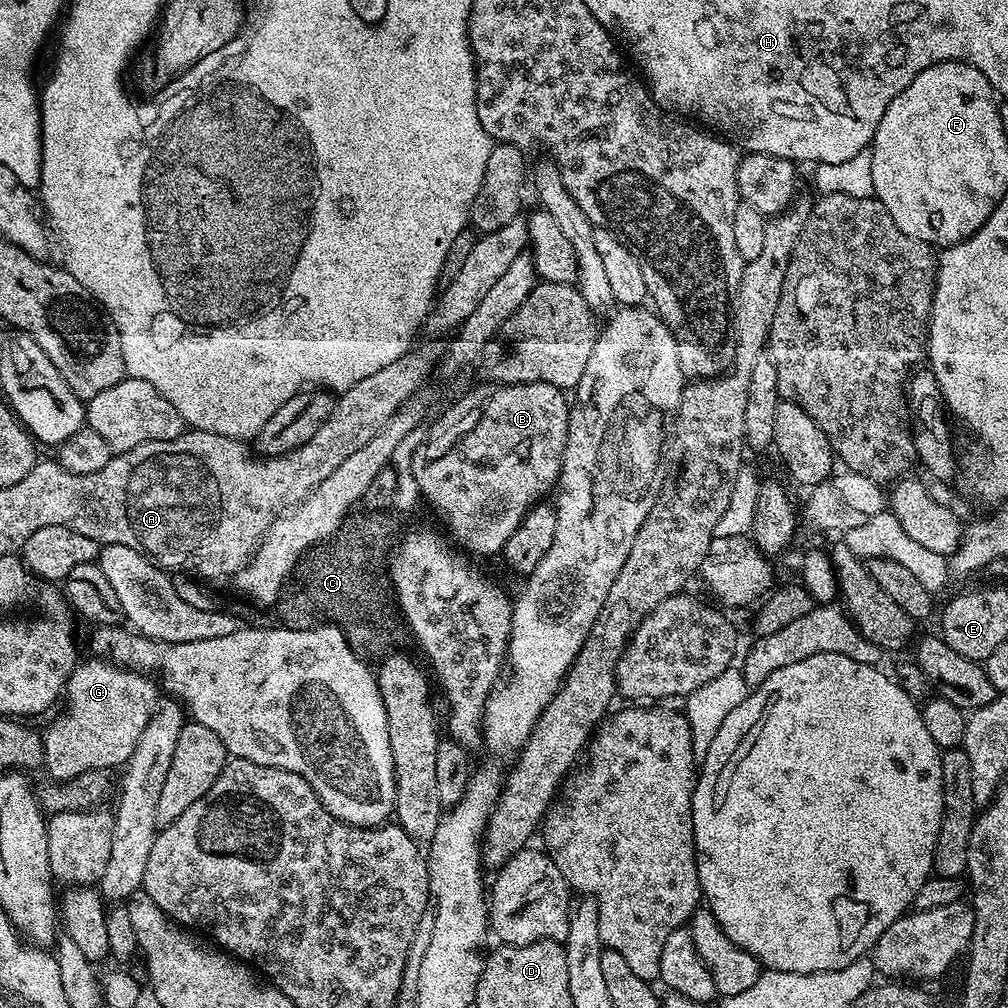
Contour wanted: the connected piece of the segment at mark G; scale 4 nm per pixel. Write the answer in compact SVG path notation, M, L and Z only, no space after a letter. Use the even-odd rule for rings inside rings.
M91 658L85 662L77 663L76 669L72 671L72 676L68 679L68 687L66 689L66 701L68 700L68 713L65 714L61 720L56 721L50 725L48 732L43 733L44 737L44 762L43 767L48 768L48 772L53 781L63 782L65 780L73 780L78 778L78 774L86 774L93 770L108 770L111 769L111 764L118 764L124 766L132 754L134 748L138 745L139 735L142 734L146 728L147 723L150 722L152 713L155 711L158 703L158 695L156 696L156 688L158 692L158 684L155 679L149 678L145 673L134 672L131 668L121 668L118 664L113 664L104 658Z

